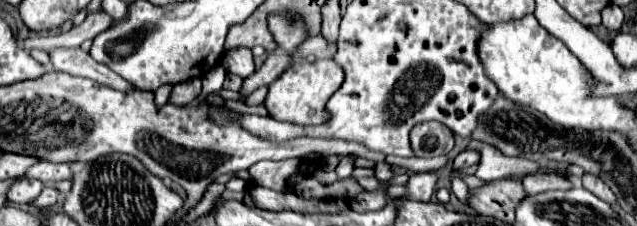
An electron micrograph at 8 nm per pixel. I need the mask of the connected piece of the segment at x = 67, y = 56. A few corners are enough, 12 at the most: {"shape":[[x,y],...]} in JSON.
{"shape":[[79,47],[49,51],[55,71],[89,77],[119,91],[135,89]]}

